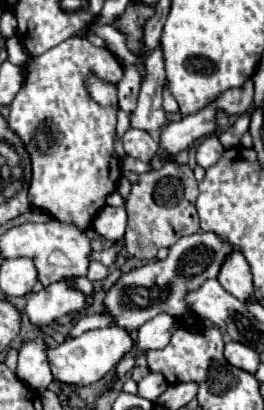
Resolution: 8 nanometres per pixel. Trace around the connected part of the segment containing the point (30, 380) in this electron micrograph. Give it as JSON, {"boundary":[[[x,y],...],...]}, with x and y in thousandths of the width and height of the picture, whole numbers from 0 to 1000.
{"boundary":[[[163,822],[95,832],[72,856],[72,890],[64,915],[87,934],[102,934],[133,954],[163,954],[201,934],[201,915],[178,885],[178,851]]]}

